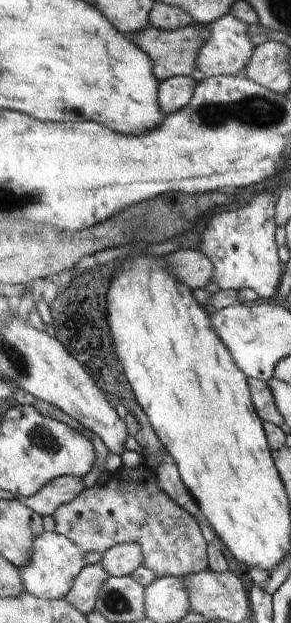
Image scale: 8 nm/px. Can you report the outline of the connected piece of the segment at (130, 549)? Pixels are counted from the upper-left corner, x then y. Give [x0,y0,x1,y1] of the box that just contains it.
[100,542,143,576]

